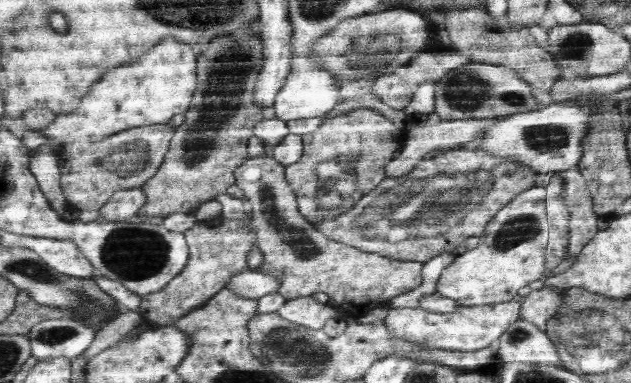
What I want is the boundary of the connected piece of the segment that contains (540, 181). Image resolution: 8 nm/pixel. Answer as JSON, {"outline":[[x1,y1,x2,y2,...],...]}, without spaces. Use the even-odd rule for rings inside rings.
{"outline":[[578,167,565,171,553,171,538,173,536,186,546,187,552,175,558,175,564,187,564,196,568,201,570,211,569,218,569,242,570,256,578,257,582,248,599,231,601,224,599,216,592,210,592,201,583,174]]}

